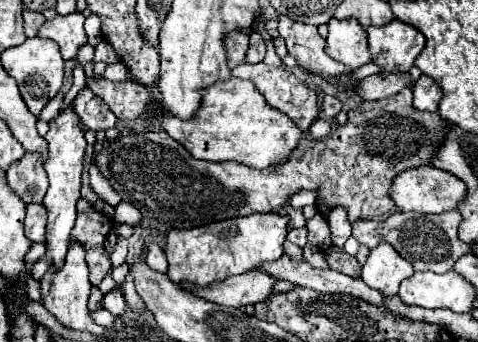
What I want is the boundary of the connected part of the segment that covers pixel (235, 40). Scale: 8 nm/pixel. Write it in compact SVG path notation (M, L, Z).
M236 33L234 35L228 35L226 37L226 57L228 57L228 67L234 69L236 65L244 63L244 57L246 57L246 51L248 51L248 35L244 33Z

